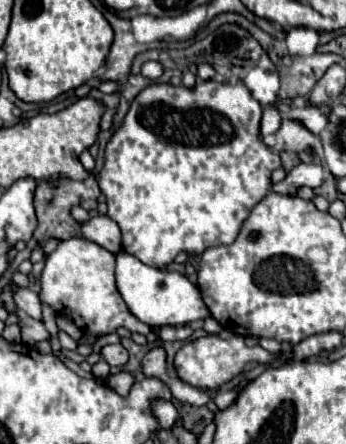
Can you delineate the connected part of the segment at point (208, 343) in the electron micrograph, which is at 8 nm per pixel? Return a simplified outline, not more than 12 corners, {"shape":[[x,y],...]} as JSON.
{"shape":[[215,334],[183,344],[173,364],[181,382],[217,390],[247,362],[273,354],[243,336]]}

